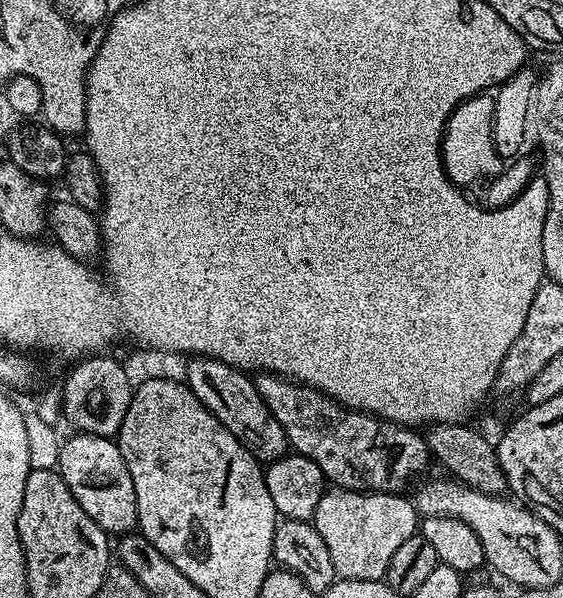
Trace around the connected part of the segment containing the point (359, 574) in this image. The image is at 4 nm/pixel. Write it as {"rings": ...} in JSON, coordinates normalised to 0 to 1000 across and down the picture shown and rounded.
{"rings":[[[588,813],[568,831],[568,844],[558,853],[556,876],[568,905],[583,916],[583,931],[590,931],[593,960],[600,968],[631,968],[632,972],[679,972],[696,938],[703,918],[718,911],[744,886],[746,863],[719,826],[698,821],[620,821],[609,814]]]}

